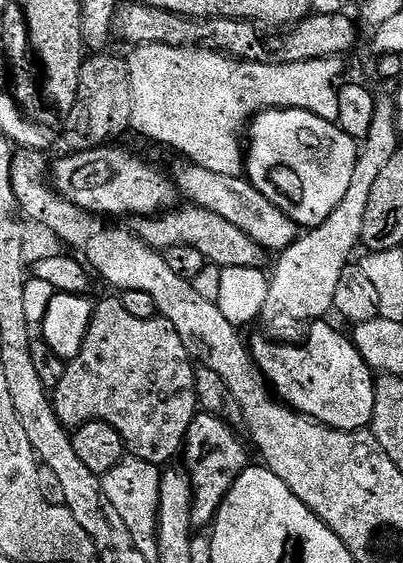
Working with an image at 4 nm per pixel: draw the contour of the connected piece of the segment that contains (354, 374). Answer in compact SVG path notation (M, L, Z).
M326 321L313 324L301 345L261 337L252 343L254 366L261 371L273 394L293 411L337 431L369 428L373 421L375 376L353 342L328 324Z

